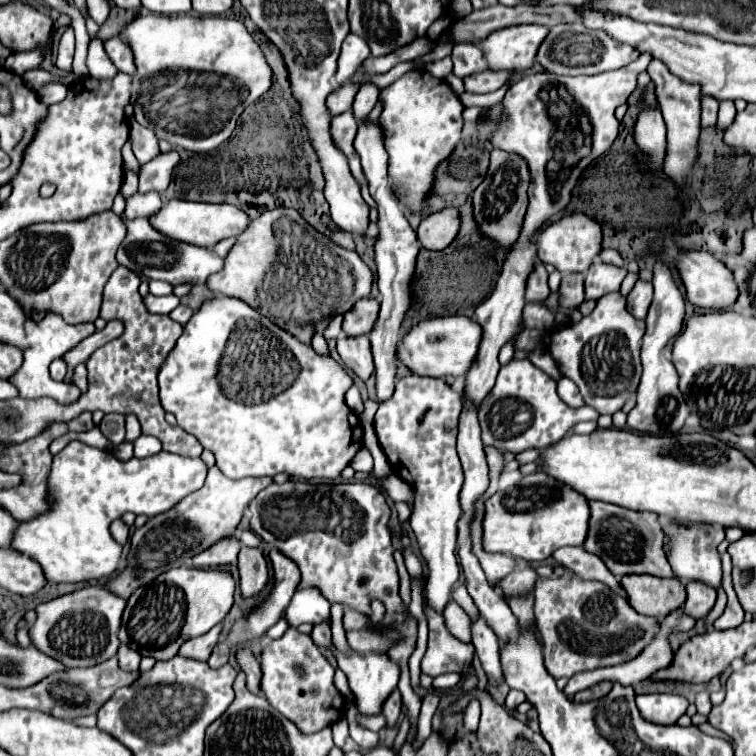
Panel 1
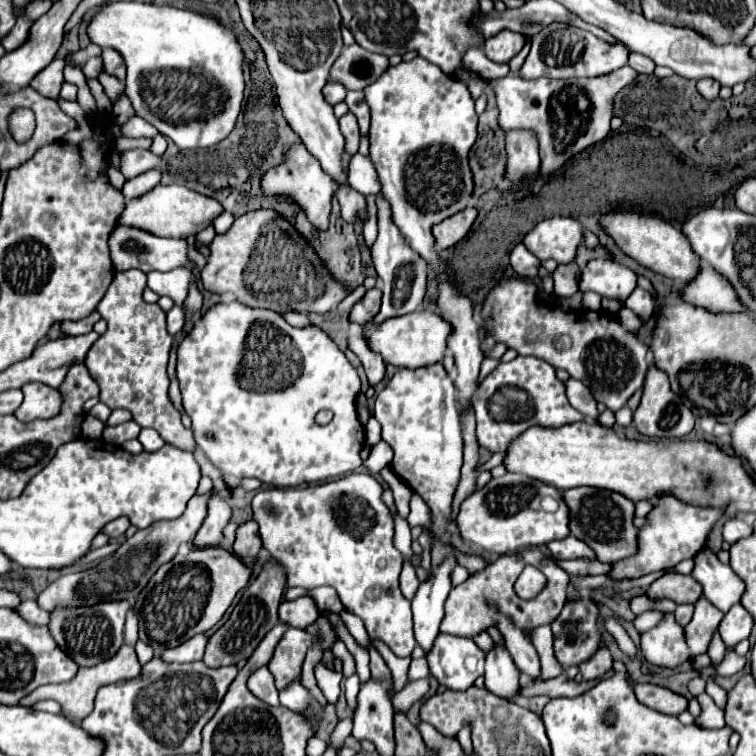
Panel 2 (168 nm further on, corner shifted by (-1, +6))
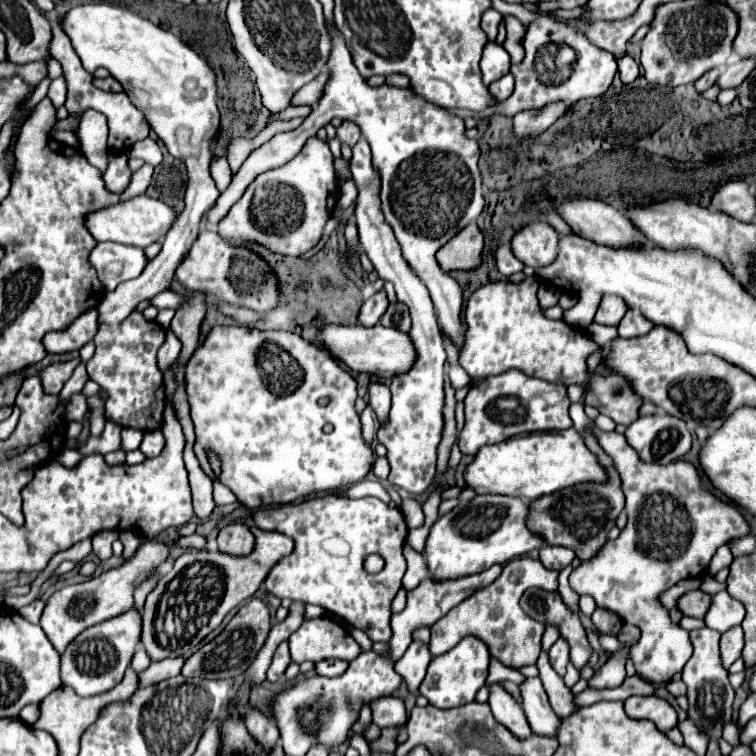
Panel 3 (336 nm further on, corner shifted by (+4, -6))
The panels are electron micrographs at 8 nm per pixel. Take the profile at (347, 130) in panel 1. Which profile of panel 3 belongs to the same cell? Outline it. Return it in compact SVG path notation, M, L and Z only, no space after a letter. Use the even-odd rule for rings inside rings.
M343 120L343 124L337 128L337 136L339 136L341 144L353 146L353 144L359 140L361 132L359 132L357 124L353 124L353 122L349 122L349 120Z

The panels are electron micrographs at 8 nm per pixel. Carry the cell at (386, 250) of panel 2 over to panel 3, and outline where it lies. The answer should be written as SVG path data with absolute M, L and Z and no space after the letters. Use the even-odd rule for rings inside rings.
M391 302L389 308L385 310L385 316L381 318L383 326L393 326L399 328L403 332L407 332L411 328L411 320L409 320L409 310L403 302Z

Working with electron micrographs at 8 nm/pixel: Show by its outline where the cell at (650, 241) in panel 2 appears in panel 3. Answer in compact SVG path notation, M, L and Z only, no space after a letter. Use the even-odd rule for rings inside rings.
M583 198L583 200L573 200L557 206L557 212L567 220L567 224L573 228L577 236L585 236L587 240L593 240L595 244L611 246L611 248L631 248L631 246L643 246L647 244L645 234L617 208L611 204L597 200L597 198Z

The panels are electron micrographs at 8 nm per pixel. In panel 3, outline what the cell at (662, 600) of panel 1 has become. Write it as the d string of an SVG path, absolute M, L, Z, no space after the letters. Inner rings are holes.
M701 590L685 592L677 600L677 608L683 612L683 616L693 616L693 618L703 618L709 610L709 604L711 604L711 596Z

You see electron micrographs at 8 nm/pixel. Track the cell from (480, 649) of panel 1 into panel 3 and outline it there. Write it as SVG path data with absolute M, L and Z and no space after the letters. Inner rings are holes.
M501 684L489 686L489 706L493 710L495 720L499 724L503 724L505 728L509 728L515 736L529 736L531 734L531 728L527 724L521 704Z

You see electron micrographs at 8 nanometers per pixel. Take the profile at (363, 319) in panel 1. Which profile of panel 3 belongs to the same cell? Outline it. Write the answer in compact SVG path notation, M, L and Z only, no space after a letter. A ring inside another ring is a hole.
M385 290L373 294L369 300L363 302L363 306L361 306L361 310L359 310L357 322L359 322L361 326L375 326L375 324L379 322L381 314L385 312L387 304L389 304L389 300L387 300Z

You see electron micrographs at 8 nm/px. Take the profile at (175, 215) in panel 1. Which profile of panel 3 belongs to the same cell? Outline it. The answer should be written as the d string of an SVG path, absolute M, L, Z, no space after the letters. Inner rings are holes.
M137 196L127 202L115 204L113 208L103 208L93 212L91 216L87 216L87 228L97 242L109 240L109 242L147 248L155 242L161 242L165 234L169 232L169 228L175 224L175 220L177 220L177 212L165 202L149 198L149 196Z

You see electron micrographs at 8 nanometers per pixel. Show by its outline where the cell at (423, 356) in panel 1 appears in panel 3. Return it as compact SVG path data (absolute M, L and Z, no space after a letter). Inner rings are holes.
M375 324L371 328L365 326L325 326L325 330L319 336L327 348L333 352L335 358L345 362L351 370L365 372L371 376L381 378L393 378L403 372L409 372L413 364L417 362L417 350L411 342L411 336L397 330L397 328L385 328L381 324Z

